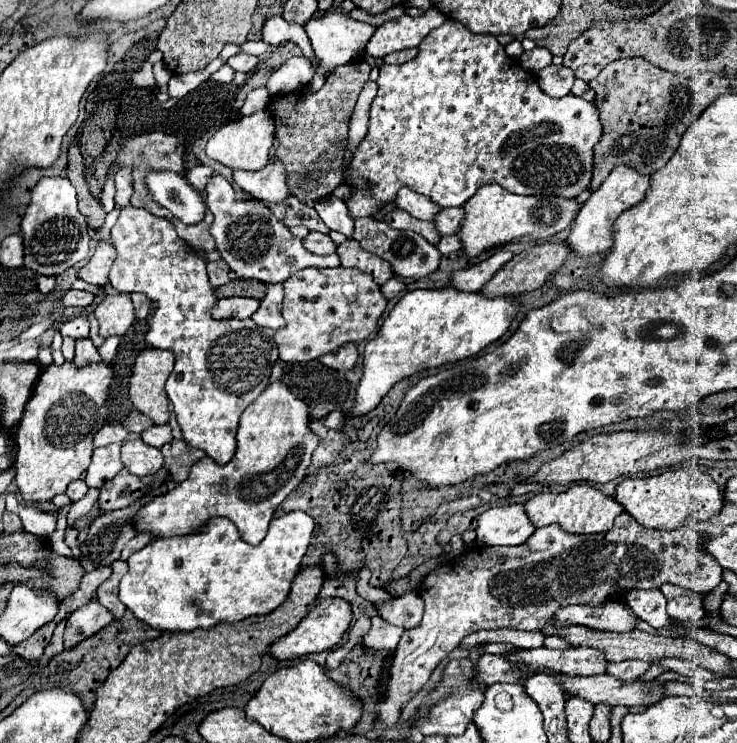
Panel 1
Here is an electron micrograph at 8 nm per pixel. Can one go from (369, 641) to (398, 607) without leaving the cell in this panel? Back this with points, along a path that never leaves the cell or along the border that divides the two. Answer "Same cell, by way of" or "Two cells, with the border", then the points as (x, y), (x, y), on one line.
Two cells, with the border (377, 614), (379, 614), (379, 616), (382, 619), (385, 619), (385, 622), (391, 623), (392, 625), (397, 625), (398, 627), (404, 628), (405, 630)

